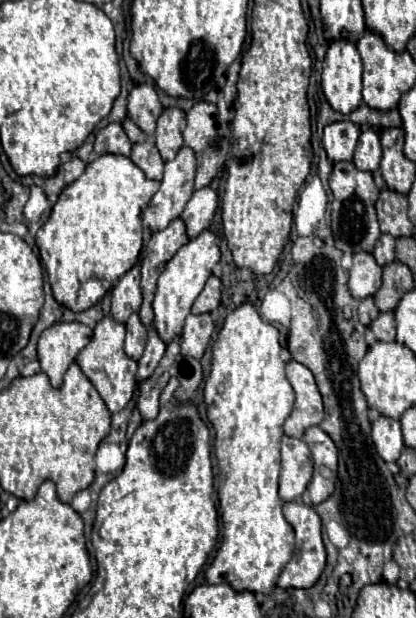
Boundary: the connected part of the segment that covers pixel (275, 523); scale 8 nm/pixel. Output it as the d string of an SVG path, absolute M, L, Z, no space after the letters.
M244 302L232 310L212 344L212 370L205 381L204 401L208 421L214 430L213 452L218 463L218 514L222 524L222 546L206 570L208 584L228 582L234 590L250 590L270 594L276 578L294 554L294 528L282 516L282 500L278 496L280 474L280 438L284 436L284 420L294 406L294 388L284 374L280 358L280 332L264 322L256 304Z

